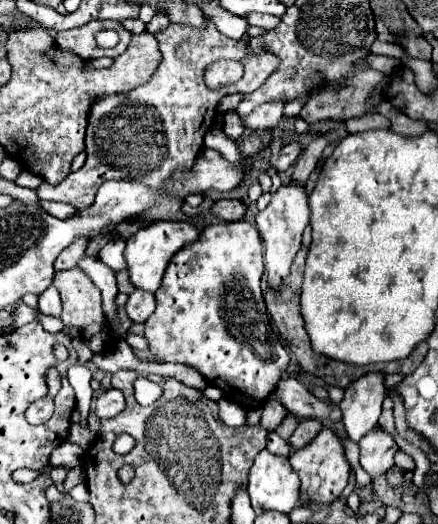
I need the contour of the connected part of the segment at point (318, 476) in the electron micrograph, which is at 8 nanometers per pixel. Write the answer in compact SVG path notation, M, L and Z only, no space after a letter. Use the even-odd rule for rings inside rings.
M322 429L312 443L308 443L304 449L298 449L290 455L292 469L300 475L300 503L332 503L340 497L344 487L348 485L350 477L350 465L344 457L344 447L338 439L338 435L332 429Z

